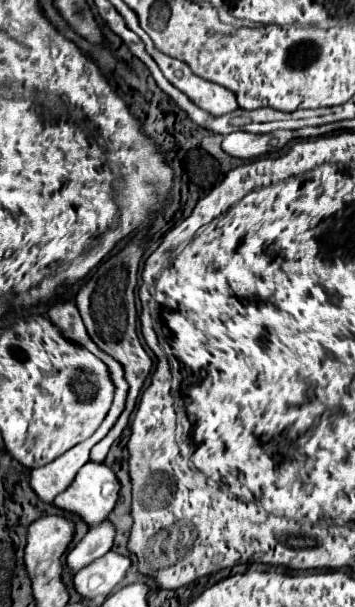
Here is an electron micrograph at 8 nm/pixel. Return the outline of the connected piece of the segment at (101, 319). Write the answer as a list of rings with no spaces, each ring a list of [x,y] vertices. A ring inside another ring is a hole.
[[[138,236],[136,240],[132,240],[118,252],[114,252],[110,258],[106,258],[94,270],[92,278],[80,288],[80,292],[76,296],[76,306],[88,328],[88,336],[98,344],[100,350],[104,350],[106,354],[110,354],[114,360],[118,360],[122,364],[122,368],[126,372],[126,382],[130,384],[130,394],[126,396],[126,406],[124,406],[124,412],[122,412],[118,424],[114,424],[110,428],[110,432],[90,452],[90,460],[94,460],[94,462],[102,462],[106,458],[112,442],[116,440],[116,432],[122,432],[126,428],[128,418],[134,410],[138,392],[152,370],[152,360],[146,354],[146,350],[142,348],[138,334],[136,334],[138,314],[136,314],[136,306],[134,306],[134,290],[136,290],[136,274],[138,274],[140,258],[142,258],[142,244],[140,244],[140,236]]]

